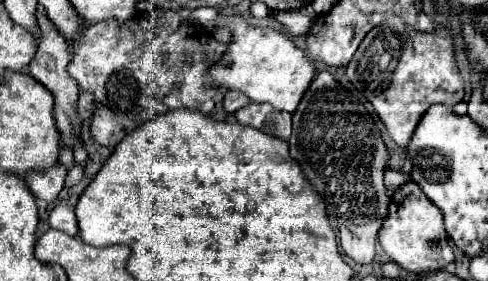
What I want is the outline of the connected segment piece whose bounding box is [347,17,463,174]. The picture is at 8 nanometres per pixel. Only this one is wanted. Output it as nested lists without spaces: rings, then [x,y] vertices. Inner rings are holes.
[[[393,17],[393,19],[387,19],[387,21],[385,21],[385,23],[381,23],[381,25],[377,25],[377,27],[375,27],[375,29],[373,29],[373,31],[371,31],[371,33],[367,33],[367,37],[365,37],[365,39],[363,39],[363,41],[361,41],[361,45],[359,45],[359,49],[357,49],[357,51],[355,51],[355,55],[353,55],[353,59],[351,59],[351,61],[349,61],[349,65],[347,65],[347,77],[349,77],[349,81],[351,81],[351,83],[353,83],[353,87],[355,87],[355,89],[357,89],[357,91],[361,91],[361,95],[363,95],[363,97],[365,97],[365,99],[367,99],[367,101],[369,101],[369,103],[371,103],[371,105],[373,105],[373,107],[375,107],[375,111],[377,111],[377,115],[379,115],[379,119],[381,119],[381,121],[383,121],[383,125],[385,125],[385,129],[387,129],[387,133],[389,133],[389,137],[391,137],[391,139],[393,139],[393,141],[395,141],[395,143],[397,145],[399,145],[399,147],[401,147],[402,149],[405,150],[407,156],[406,156],[404,165],[401,169],[401,172],[404,174],[410,174],[411,169],[413,168],[413,161],[411,161],[411,159],[409,159],[409,156],[407,153],[407,141],[410,141],[410,139],[414,133],[414,130],[415,130],[415,125],[417,125],[417,123],[419,123],[419,119],[421,119],[421,117],[423,117],[423,113],[425,113],[425,111],[427,111],[427,109],[429,109],[429,107],[431,107],[431,105],[435,105],[435,103],[441,103],[441,105],[447,105],[447,107],[453,107],[453,105],[457,105],[457,103],[459,103],[459,101],[461,101],[461,99],[463,99],[463,79],[461,79],[461,77],[459,77],[459,71],[457,71],[457,65],[455,65],[455,57],[453,57],[453,51],[455,51],[455,49],[453,49],[453,37],[451,37],[451,33],[449,33],[449,31],[439,31],[439,33],[419,33],[419,31],[415,31],[415,29],[413,29],[413,27],[409,27],[409,25],[405,25],[405,23],[401,23],[401,21],[399,21],[399,19],[397,19],[397,17]]]

